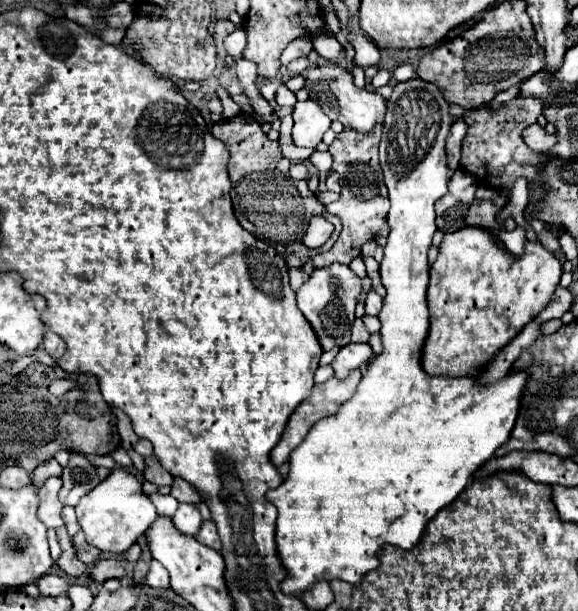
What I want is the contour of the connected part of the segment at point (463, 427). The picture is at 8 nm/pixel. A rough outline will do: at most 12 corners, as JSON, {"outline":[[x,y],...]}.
{"outline":[[397,83],[383,351],[265,495],[281,583],[413,549],[529,381],[421,367],[449,103]]}

